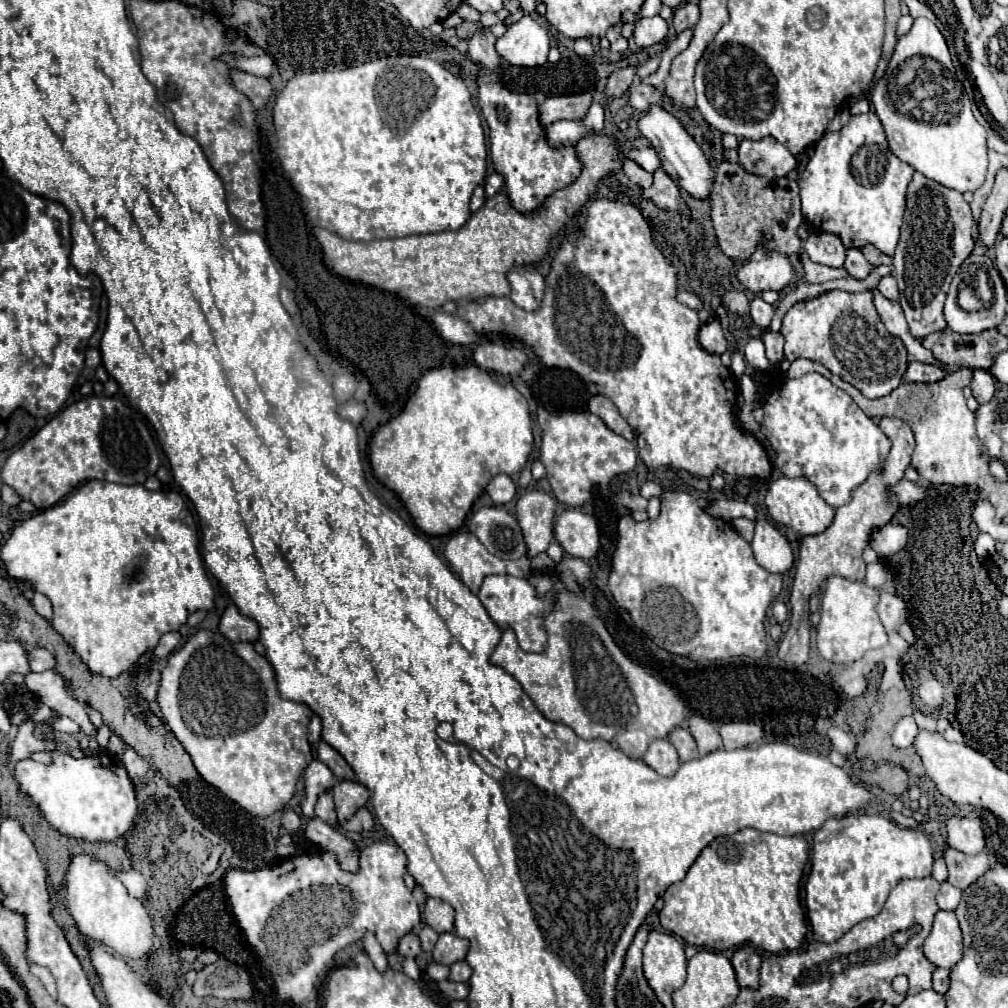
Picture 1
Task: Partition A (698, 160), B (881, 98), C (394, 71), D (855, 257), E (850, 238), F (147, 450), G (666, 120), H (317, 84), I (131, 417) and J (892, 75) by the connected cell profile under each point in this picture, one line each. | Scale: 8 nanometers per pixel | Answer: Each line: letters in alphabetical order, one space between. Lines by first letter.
A G
B J
C H
D
E
F I

